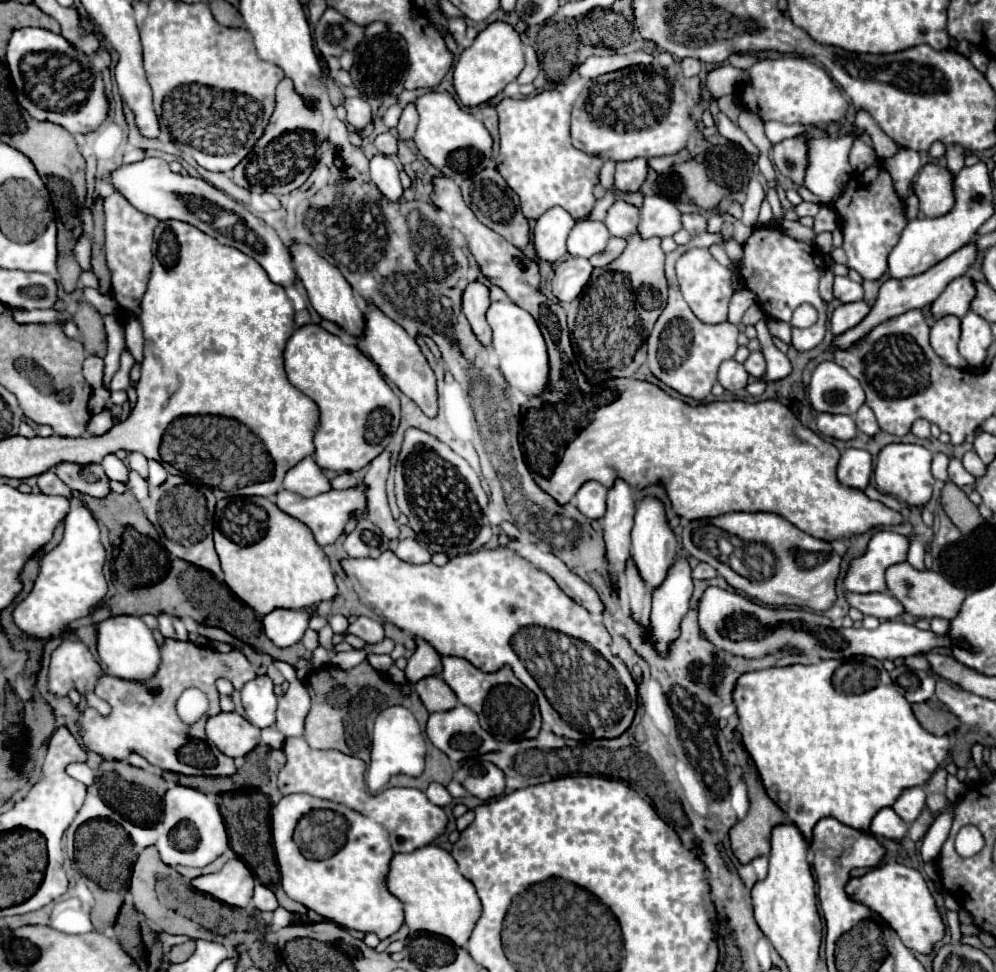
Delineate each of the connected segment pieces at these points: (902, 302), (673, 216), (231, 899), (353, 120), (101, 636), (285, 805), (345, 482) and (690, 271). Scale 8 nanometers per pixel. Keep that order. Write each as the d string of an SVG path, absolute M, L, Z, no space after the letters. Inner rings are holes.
M969 241L965 247L957 249L955 253L951 253L949 257L945 257L943 261L939 261L937 265L933 265L929 271L925 271L925 273L921 273L921 275L905 277L905 279L887 279L887 281L881 285L879 297L877 297L875 305L871 307L871 311L867 313L867 317L865 317L861 323L857 323L853 329L849 329L849 331L837 335L837 337L831 341L831 351L845 351L845 349L851 349L851 347L853 347L857 341L861 341L873 327L885 323L885 321L891 319L891 317L897 317L897 315L901 315L901 313L905 313L905 311L909 311L909 309L925 309L927 305L931 305L931 303L943 293L943 289L945 289L953 279L965 275L967 269L975 263L975 259L977 259L977 245L975 245L975 241Z
M659 195L645 197L641 219L639 219L639 233L641 237L667 237L675 235L681 229L681 211L679 207Z
M231 859L219 873L201 875L193 879L193 887L213 895L231 907L247 907L253 897L255 877L241 859Z
M353 97L353 99L345 99L345 109L347 109L347 123L353 125L355 129L363 131L371 119L373 119L373 113L371 113L371 105L359 97Z
M119 615L99 623L97 629L97 651L101 663L109 669L113 677L127 679L127 681L147 681L151 679L161 663L159 645L151 633L151 629L143 623L141 617L133 615Z
M285 795L271 809L271 827L277 863L281 863L281 885L293 901L345 929L375 933L379 939L387 939L399 931L405 911L403 903L387 891L385 879L395 853L383 825L341 803L311 795ZM313 809L323 815L319 823L321 839L317 839L317 859L307 859L293 841L293 831L297 821Z
M341 473L331 481L333 489L351 489L353 485L357 485L357 479L351 473Z
M689 249L687 253L683 253L677 261L677 279L679 279L687 305L703 323L717 325L717 323L727 321L727 305L733 295L733 287L731 287L733 271L721 265L709 253L709 249Z

